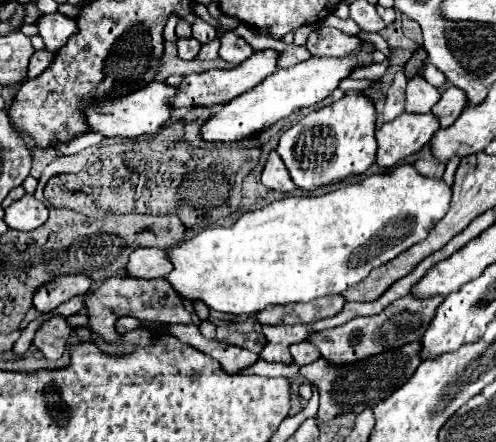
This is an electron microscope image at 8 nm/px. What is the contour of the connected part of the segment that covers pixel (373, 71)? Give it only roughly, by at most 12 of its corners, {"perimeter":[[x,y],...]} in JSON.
{"perimeter":[[389,59],[358,67],[352,79],[380,79],[390,64]]}

